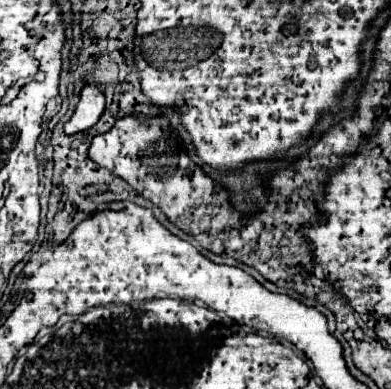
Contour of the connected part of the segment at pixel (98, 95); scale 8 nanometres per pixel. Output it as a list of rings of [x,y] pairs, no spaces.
[[[87,85],[81,91],[81,99],[77,103],[73,117],[65,123],[65,133],[73,135],[87,131],[101,119],[103,111],[105,111],[105,93],[97,85]]]

